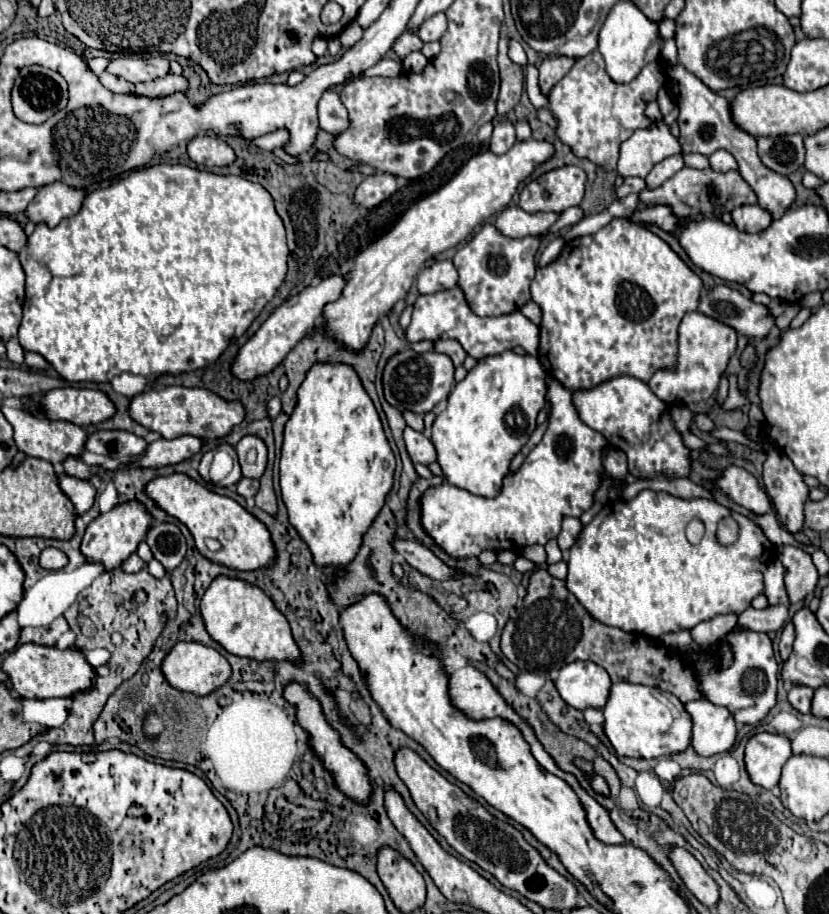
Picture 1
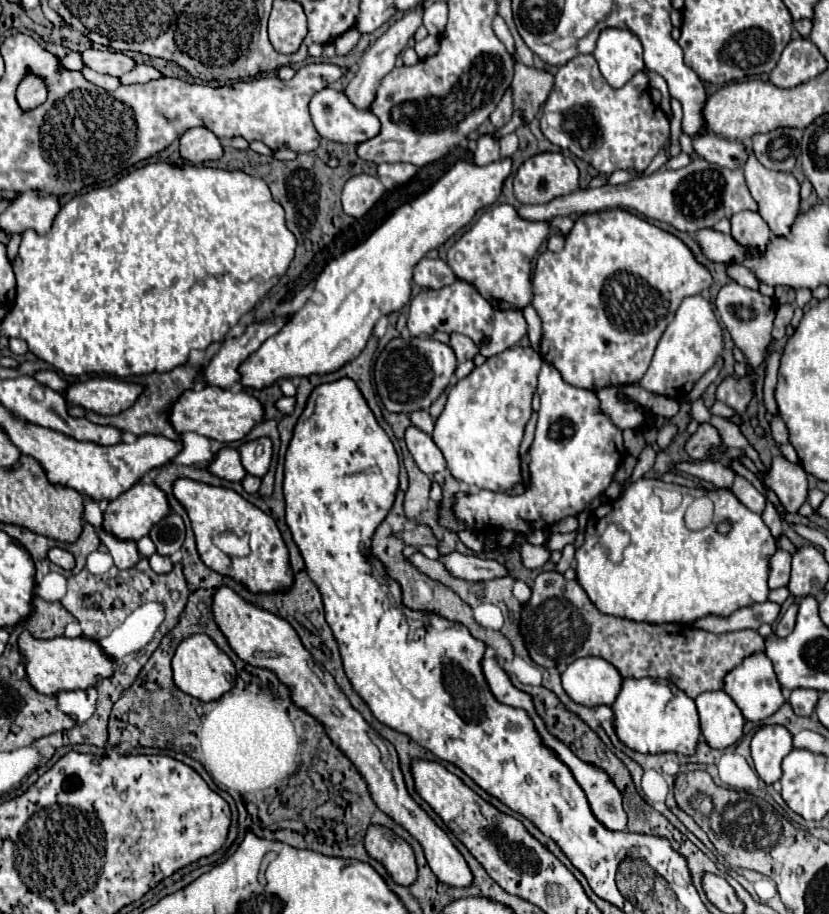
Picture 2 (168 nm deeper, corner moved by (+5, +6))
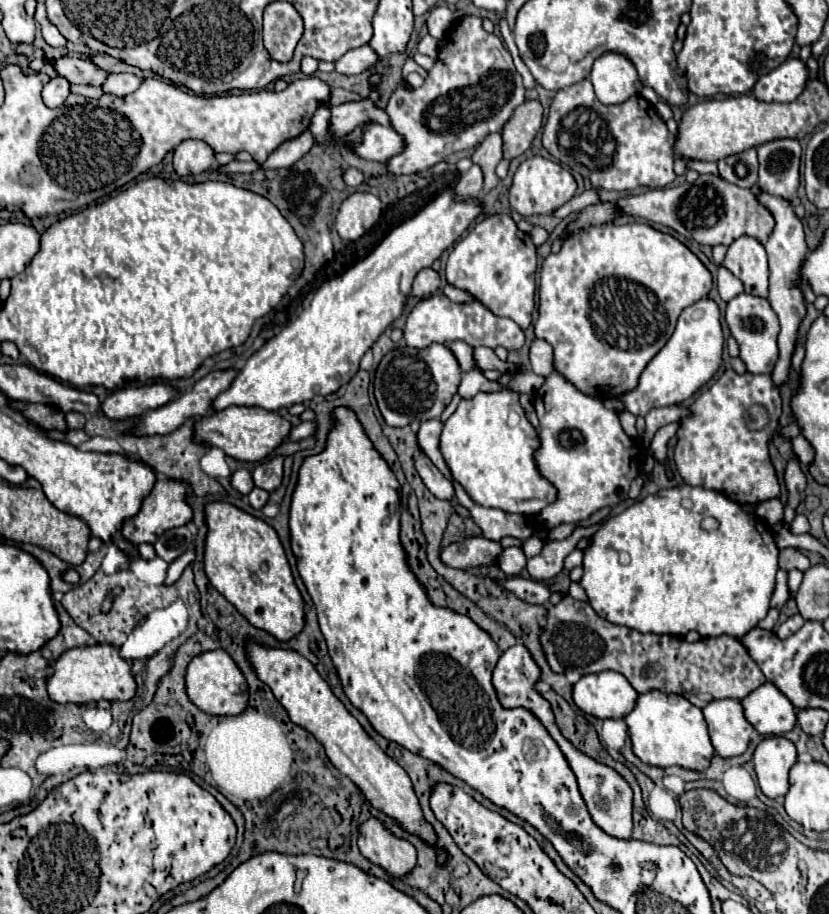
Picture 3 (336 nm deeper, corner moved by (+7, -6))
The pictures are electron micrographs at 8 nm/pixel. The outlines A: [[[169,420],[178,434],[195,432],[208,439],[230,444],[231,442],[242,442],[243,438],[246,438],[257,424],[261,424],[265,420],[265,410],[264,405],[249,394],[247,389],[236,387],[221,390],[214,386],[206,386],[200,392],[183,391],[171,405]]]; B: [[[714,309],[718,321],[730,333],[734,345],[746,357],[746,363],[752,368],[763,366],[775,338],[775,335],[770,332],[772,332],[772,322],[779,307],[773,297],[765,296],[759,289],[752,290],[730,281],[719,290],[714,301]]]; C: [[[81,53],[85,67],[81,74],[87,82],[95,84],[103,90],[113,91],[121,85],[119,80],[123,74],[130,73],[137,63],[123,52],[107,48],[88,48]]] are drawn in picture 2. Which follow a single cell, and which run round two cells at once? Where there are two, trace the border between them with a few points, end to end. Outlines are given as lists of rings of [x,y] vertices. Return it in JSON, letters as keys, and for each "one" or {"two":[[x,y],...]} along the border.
{"A":"one","B":"one","C":{"two":[[85,67],[87,66],[107,75],[114,75],[118,79]]}}

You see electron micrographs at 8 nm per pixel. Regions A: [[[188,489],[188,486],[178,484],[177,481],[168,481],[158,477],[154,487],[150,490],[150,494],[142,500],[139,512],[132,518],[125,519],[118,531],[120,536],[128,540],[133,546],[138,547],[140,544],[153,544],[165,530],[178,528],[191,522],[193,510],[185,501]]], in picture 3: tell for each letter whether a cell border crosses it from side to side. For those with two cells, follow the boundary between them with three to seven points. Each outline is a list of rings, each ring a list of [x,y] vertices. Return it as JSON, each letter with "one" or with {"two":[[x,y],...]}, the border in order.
{"A":"one"}

